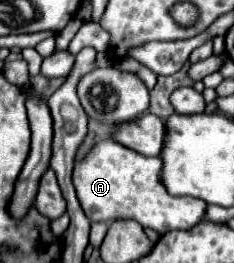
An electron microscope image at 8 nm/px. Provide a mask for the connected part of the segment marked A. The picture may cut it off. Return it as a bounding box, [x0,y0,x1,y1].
[72,140,206,234]

